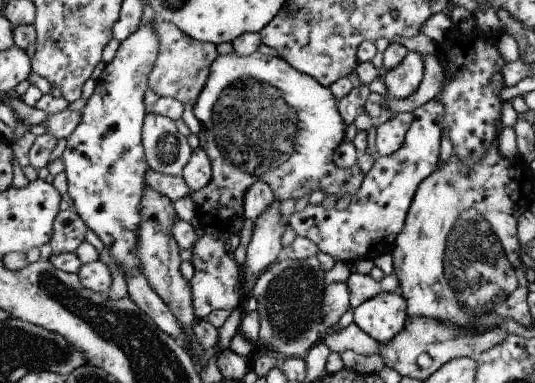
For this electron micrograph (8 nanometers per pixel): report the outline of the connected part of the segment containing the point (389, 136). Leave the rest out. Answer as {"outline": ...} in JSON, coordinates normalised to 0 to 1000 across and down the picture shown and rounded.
{"outline":[[[744,295],[735,311],[707,329],[699,360],[705,405],[735,402],[755,373],[772,313],[776,305],[770,295]]]}

